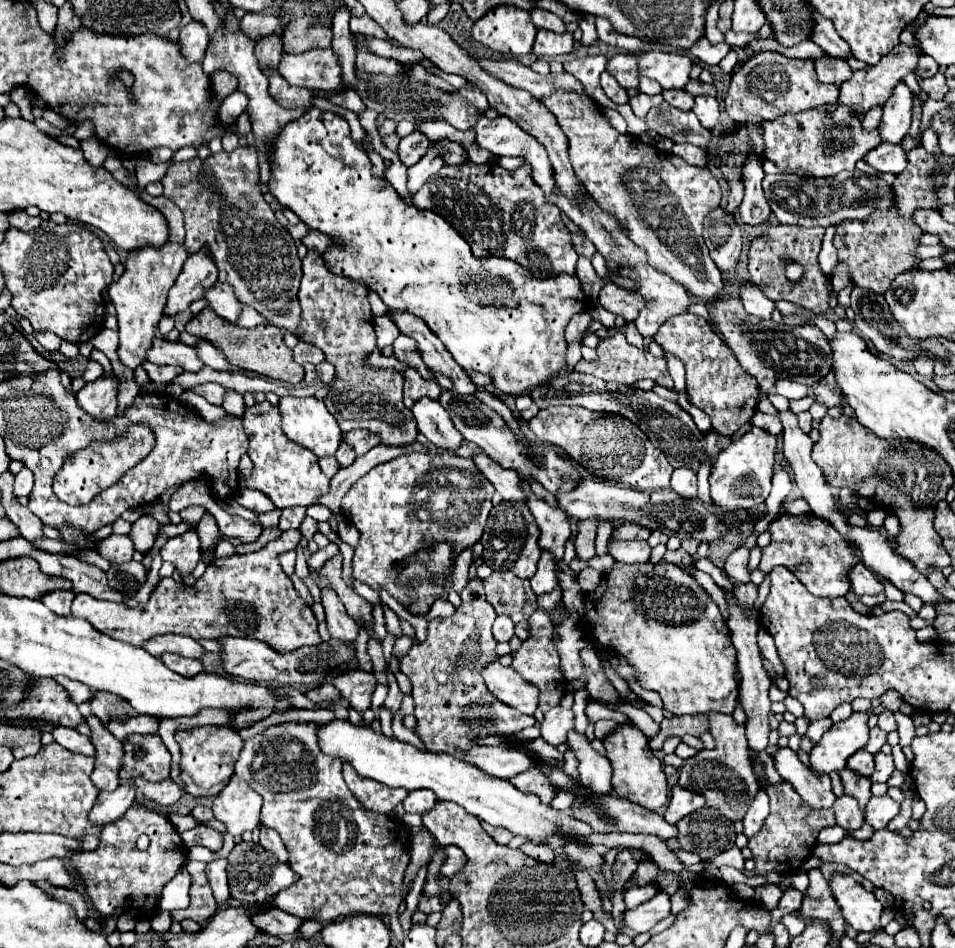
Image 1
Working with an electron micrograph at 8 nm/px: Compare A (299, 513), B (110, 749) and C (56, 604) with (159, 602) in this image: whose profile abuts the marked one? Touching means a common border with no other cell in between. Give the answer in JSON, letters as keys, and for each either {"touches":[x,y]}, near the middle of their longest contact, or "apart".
{"A":{"touches":[290,529]},"B":"apart","C":{"touches":[70,604]}}

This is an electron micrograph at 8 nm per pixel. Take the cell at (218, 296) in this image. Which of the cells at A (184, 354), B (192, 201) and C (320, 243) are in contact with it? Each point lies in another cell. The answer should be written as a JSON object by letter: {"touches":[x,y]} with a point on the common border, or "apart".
{"A":"apart","B":{"touches":[234,292]},"C":"apart"}

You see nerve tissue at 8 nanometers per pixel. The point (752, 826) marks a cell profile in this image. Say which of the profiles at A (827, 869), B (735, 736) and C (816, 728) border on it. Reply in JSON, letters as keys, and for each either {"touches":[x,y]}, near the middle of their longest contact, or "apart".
{"A":"apart","B":{"touches":[750,803]},"C":"apart"}

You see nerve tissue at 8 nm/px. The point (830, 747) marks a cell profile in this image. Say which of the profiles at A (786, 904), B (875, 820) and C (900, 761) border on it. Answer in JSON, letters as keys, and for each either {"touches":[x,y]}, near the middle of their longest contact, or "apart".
{"A":"apart","B":"apart","C":"apart"}

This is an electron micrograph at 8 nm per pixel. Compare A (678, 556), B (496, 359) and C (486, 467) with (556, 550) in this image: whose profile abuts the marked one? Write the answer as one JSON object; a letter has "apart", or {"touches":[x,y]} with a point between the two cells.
{"A":"apart","B":"apart","C":{"touches":[526,496]}}

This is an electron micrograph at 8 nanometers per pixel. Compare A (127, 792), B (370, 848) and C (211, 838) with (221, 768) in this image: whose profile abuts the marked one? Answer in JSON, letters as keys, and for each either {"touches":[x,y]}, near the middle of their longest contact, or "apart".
{"A":"apart","B":{"touches":[237,757]},"C":"apart"}

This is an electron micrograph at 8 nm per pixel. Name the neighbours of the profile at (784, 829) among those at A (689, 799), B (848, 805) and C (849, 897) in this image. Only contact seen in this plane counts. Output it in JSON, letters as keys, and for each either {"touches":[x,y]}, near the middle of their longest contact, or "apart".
{"A":"apart","B":{"touches":[834,816]},"C":"apart"}

